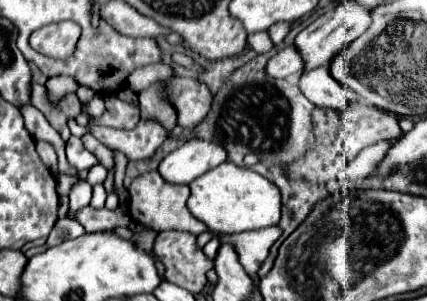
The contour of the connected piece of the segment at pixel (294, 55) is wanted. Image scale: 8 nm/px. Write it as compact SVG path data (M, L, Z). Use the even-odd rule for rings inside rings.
M288 46L280 50L268 62L268 76L276 76L276 78L288 78L288 76L300 74L302 70L304 70L304 60L296 46Z

